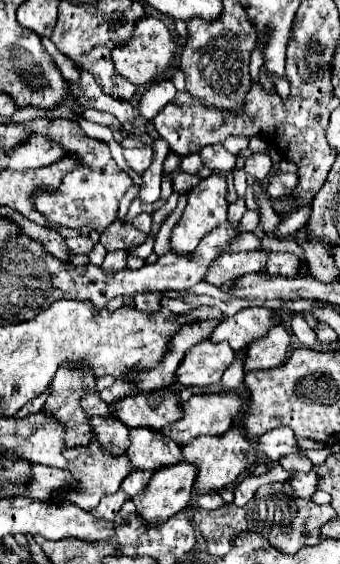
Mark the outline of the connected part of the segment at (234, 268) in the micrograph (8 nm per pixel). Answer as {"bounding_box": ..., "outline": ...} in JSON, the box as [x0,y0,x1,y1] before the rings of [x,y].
{"bounding_box":[205,251,267,285],"outline":[[[245,251],[245,253],[223,253],[209,265],[205,281],[211,285],[223,285],[245,273],[261,271],[267,263],[267,251]]]}

